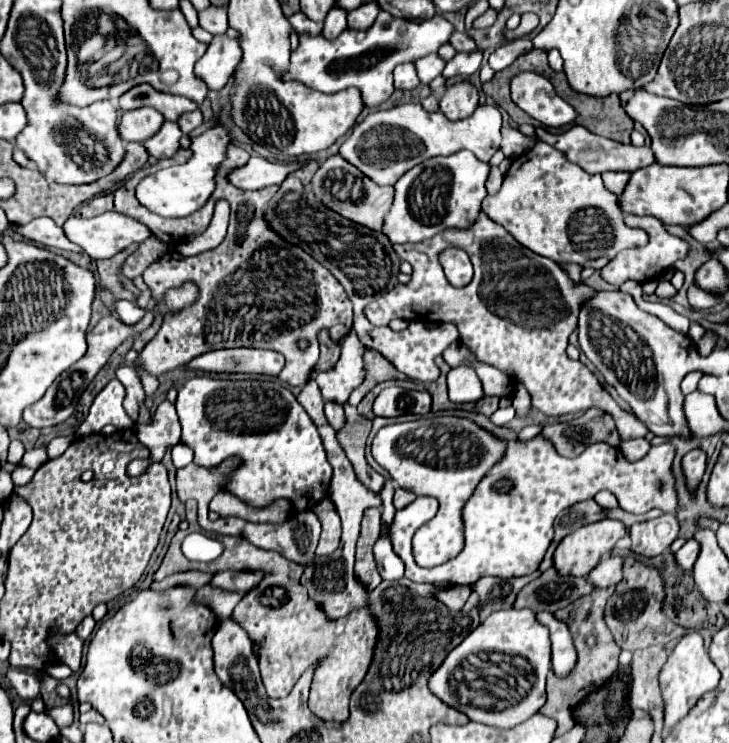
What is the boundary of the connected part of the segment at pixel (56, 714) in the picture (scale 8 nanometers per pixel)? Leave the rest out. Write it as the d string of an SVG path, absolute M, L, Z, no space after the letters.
M66 703L62 707L54 707L54 709L46 709L46 713L50 713L54 717L58 727L72 725L72 721L74 721L74 705L72 703Z

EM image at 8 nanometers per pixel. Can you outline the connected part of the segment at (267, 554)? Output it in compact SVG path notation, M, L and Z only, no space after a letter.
M184 531L172 537L172 543L168 547L166 557L162 559L162 565L154 573L154 577L166 577L178 571L190 571L190 569L204 569L210 573L224 571L224 567L233 571L256 571L265 572L260 585L256 585L252 591L246 593L246 597L236 605L234 619L248 631L250 639L260 645L260 671L262 681L270 697L280 699L286 697L294 683L300 679L300 675L314 665L320 657L326 657L324 665L316 669L316 677L312 681L308 705L310 711L324 719L324 721L346 721L348 719L348 701L352 691L362 683L366 677L374 649L378 643L378 623L376 617L370 613L368 607L356 609L340 619L330 619L320 605L306 593L306 589L300 583L302 571L306 569L300 563L284 558L276 551L266 551L256 545L252 545L244 537L228 537L218 535L218 539L224 543L226 551L220 559L212 563L194 563L188 561L182 551Z

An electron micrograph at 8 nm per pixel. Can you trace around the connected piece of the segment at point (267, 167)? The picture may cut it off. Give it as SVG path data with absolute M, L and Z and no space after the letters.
M252 155L248 165L242 167L240 171L234 171L230 175L232 183L236 187L246 187L250 191L266 187L266 185L280 185L284 181L284 177L288 175L288 171L294 171L294 167L290 165L280 165L280 163L272 163L260 155Z

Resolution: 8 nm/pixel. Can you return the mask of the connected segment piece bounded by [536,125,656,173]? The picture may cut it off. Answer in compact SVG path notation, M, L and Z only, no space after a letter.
M574 125L574 127L568 129L566 133L558 133L558 135L546 133L542 127L536 127L536 135L540 137L540 141L550 143L552 147L564 151L564 153L568 155L568 159L570 159L572 163L578 163L586 173L638 171L638 169L642 169L642 167L648 167L648 165L656 163L656 157L654 157L654 153L652 153L650 147L646 147L646 145L642 145L642 147L624 145L624 143L618 143L618 141L612 141L612 139L594 135L594 133L590 133L588 129L584 129L584 127L580 127L580 125Z

